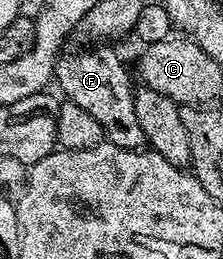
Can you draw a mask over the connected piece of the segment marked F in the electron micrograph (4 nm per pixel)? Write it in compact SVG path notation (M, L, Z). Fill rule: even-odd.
M101 44L96 48L85 49L89 50L75 55L74 58L65 59L65 56L58 58L55 73L56 85L59 84L65 89L64 97L68 101L79 104L79 108L83 108L83 112L91 112L91 116L95 116L95 120L99 120L108 141L115 143L117 146L144 147L147 141L143 132L143 124L139 124L139 116L135 114L135 85L133 86L134 79L131 74L131 79L129 79L129 74L125 71L120 56L113 51L114 47L112 45Z

